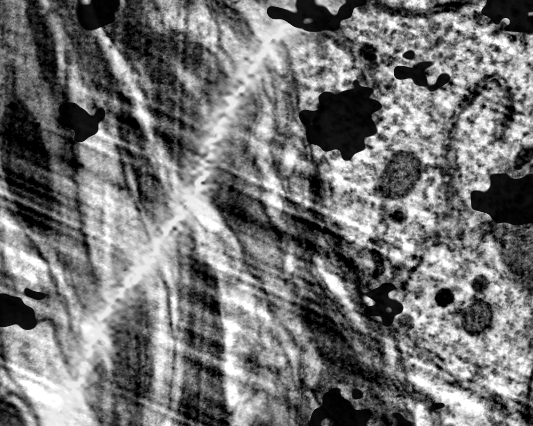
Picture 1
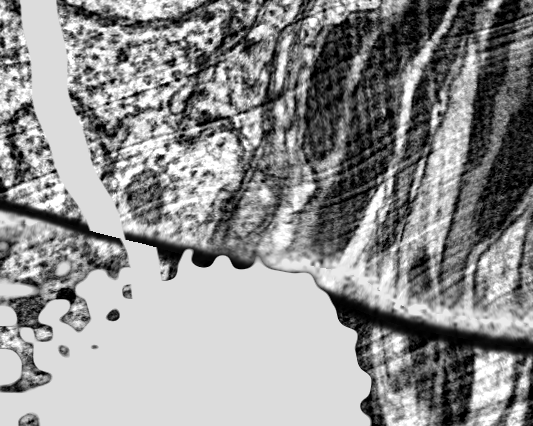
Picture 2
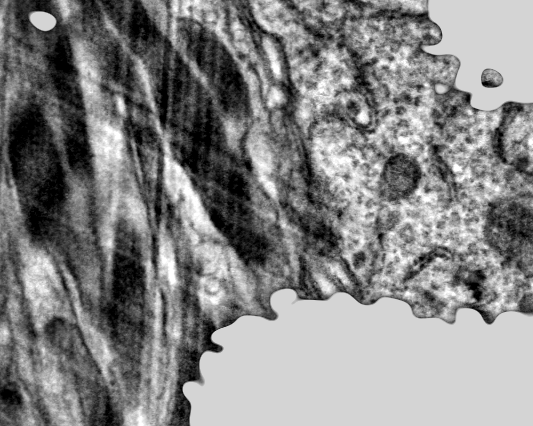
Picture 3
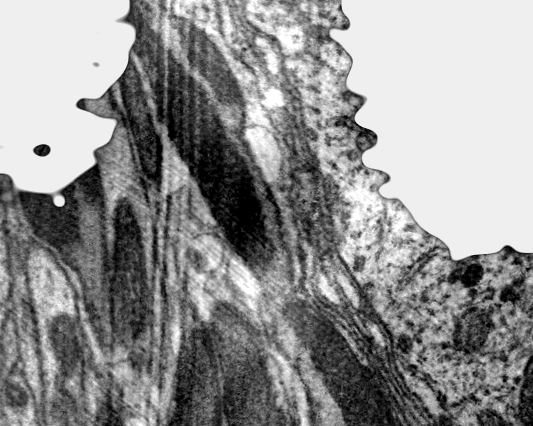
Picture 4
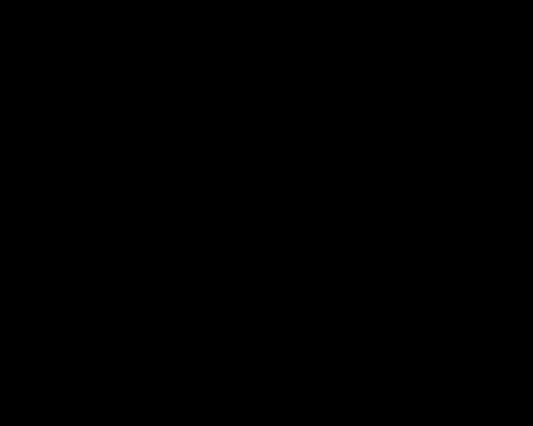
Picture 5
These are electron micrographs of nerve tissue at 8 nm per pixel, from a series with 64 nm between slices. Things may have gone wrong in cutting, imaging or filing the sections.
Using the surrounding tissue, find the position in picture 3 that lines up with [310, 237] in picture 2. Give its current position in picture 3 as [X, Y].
[247, 212]

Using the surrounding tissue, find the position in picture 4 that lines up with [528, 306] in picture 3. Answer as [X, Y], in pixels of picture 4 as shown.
[522, 304]

